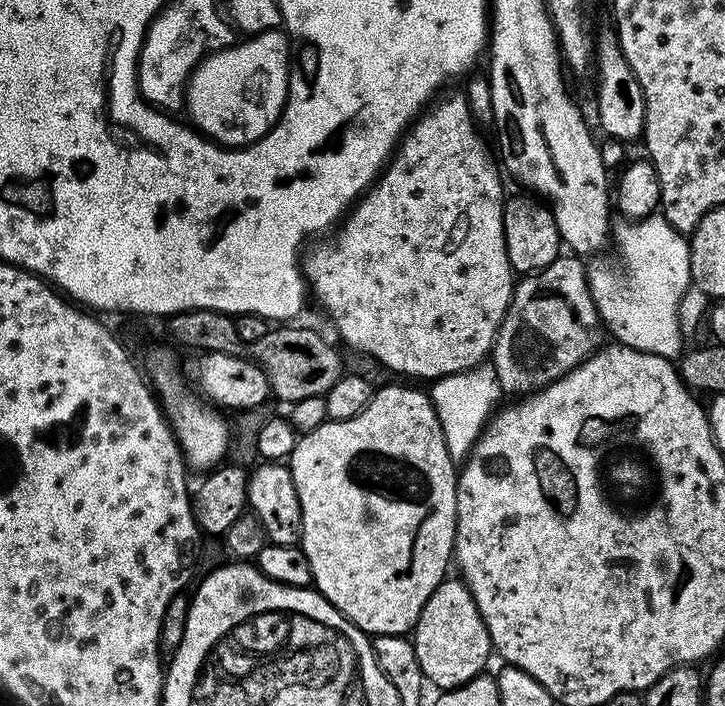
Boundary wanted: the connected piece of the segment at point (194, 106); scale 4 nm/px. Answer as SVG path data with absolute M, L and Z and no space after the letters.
M267 30L259 32L259 34L251 35L244 39L246 41L240 43L236 42L229 48L224 48L222 51L213 52L207 59L200 63L195 71L192 72L191 78L188 80L188 88L185 92L185 107L186 112L189 112L193 122L191 123L210 140L219 144L221 147L229 147L234 149L236 147L247 147L248 145L260 140L276 124L280 119L280 114L284 109L284 104L288 97L288 78L291 72L291 51L290 42L287 35L280 30Z

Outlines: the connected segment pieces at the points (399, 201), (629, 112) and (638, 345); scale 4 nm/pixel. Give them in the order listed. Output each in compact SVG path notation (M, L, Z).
M467 95L444 96L428 105L404 133L393 157L380 173L375 184L362 196L359 202L343 217L342 223L335 229L336 237L329 244L320 244L312 253L302 260L302 271L305 281L310 285L310 292L316 295L321 309L328 313L337 324L338 334L344 344L373 356L380 364L385 364L392 372L401 372L404 376L421 376L427 382L435 382L442 376L458 374L462 370L472 368L475 364L483 364L489 359L492 343L496 341L496 331L500 329L508 303L512 301L514 273L512 263L506 254L506 238L504 237L504 201L506 191L500 181L502 168L497 157L488 149L481 129L472 117Z
M608 30L594 40L594 72L596 68L596 112L600 115L600 128L604 136L613 140L639 141L644 134L646 106L642 86L634 78L634 70L626 62L615 31Z
M660 214L647 216L644 220L620 222L614 228L614 244L620 251L620 260L624 263L624 272L620 268L611 268L608 264L591 265L588 268L588 285L595 308L599 312L603 327L613 335L612 338L626 348L638 352L652 353L655 356L677 359L682 346L682 326L678 312L687 288L690 288L692 271L690 270L690 240L672 224L667 224Z

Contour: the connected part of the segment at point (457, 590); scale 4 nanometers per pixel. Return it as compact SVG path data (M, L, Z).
M459 578L444 579L430 594L410 639L425 681L436 690L457 688L481 675L487 669L488 655L494 652L486 622L482 622L467 584Z

